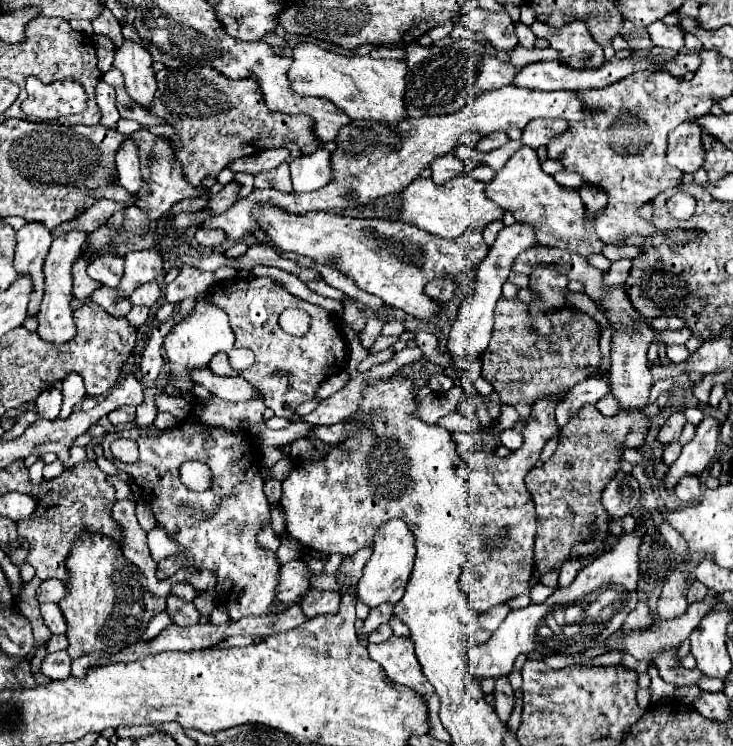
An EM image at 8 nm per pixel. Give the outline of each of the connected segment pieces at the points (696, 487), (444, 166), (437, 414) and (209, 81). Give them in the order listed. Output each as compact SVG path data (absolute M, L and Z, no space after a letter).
M688 475L676 485L674 491L676 491L676 495L680 497L680 501L684 505L692 505L692 503L696 503L700 499L700 481L698 481L698 477Z
M452 153L440 155L432 161L430 165L432 169L432 181L434 183L446 183L452 177L458 177L462 173L462 161L458 157L454 157Z
M454 385L446 393L430 393L418 403L416 415L424 423L438 423L440 417L460 411L460 403L464 401L464 389L460 385Z
M180 67L180 69L168 69L166 77L158 81L158 91L154 95L152 103L152 115L164 119L174 127L178 137L182 139L184 149L176 149L176 157L180 159L184 167L184 177L192 185L200 185L200 181L206 175L218 175L222 169L226 169L232 161L256 155L266 149L278 149L284 147L284 143L296 143L302 155L310 155L316 149L320 149L322 141L314 137L314 123L308 115L288 115L282 111L272 111L264 103L264 95L260 95L260 87L252 83L252 79L228 79L220 75L220 71L212 67Z

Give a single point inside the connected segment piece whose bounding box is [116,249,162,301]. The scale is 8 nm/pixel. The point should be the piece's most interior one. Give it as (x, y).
(141, 266)

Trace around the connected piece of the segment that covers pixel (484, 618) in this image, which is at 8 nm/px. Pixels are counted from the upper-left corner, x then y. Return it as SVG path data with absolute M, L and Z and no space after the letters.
M504 603L504 605L496 605L496 607L492 607L492 611L488 611L488 613L480 613L480 615L478 615L478 623L480 623L482 629L496 631L498 625L506 619L508 613L510 613L508 603Z

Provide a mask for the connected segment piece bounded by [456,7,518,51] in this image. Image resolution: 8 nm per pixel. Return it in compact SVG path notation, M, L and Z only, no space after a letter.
M472 9L458 17L456 25L464 25L472 33L482 33L498 51L510 51L518 45L518 38L515 34L515 26L510 15L502 9L496 13L490 13L486 9Z

